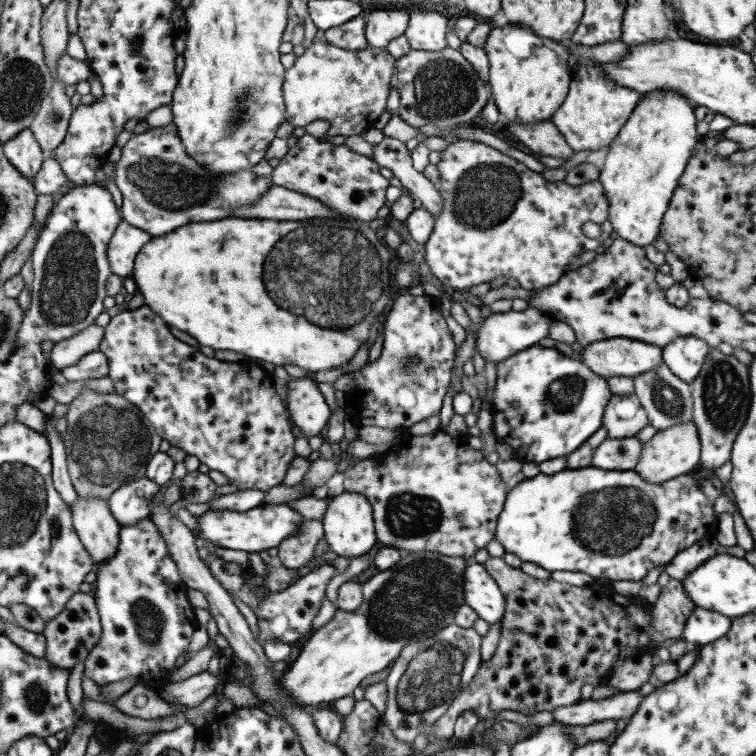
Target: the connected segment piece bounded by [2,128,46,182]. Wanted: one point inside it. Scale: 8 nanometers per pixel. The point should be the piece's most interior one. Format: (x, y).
(22, 151)

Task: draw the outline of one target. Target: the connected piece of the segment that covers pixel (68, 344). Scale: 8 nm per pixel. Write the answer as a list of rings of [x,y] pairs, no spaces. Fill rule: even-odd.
[[[91,324],[72,337],[53,344],[49,358],[51,366],[61,370],[77,362],[83,355],[97,351],[103,331],[103,327]]]

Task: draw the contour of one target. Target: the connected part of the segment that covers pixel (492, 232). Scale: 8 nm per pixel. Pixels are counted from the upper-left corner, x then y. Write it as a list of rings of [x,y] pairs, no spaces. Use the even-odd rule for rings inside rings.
[[[454,139],[451,141],[451,144],[448,144],[445,149],[439,152],[439,156],[439,162],[435,164],[435,167],[437,167],[436,188],[440,193],[443,204],[441,204],[439,214],[433,220],[433,230],[431,230],[431,234],[429,234],[429,238],[425,241],[422,250],[424,252],[424,262],[433,276],[438,278],[443,285],[450,285],[455,292],[481,284],[481,282],[489,283],[490,280],[497,278],[497,276],[505,276],[505,278],[513,276],[519,283],[519,287],[525,290],[540,289],[555,283],[565,271],[569,270],[567,265],[571,265],[571,261],[573,262],[573,257],[576,254],[581,254],[587,250],[595,250],[597,246],[608,243],[608,236],[612,231],[611,222],[607,220],[609,202],[605,199],[604,191],[599,181],[592,180],[579,186],[571,186],[565,183],[565,181],[550,182],[541,177],[540,173],[530,170],[525,164],[497,151],[495,148],[470,140]],[[584,222],[594,222],[599,225],[600,234],[597,239],[587,238],[583,234],[581,226],[583,226]]]

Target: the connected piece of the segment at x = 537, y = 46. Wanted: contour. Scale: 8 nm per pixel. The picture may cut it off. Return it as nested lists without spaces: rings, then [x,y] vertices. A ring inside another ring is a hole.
[[[511,23],[499,27],[492,26],[481,48],[488,61],[487,84],[502,120],[511,121],[511,123],[535,123],[550,120],[568,91],[572,70],[567,67],[567,58],[570,56],[567,48],[549,38],[537,38],[525,25],[519,26]]]

